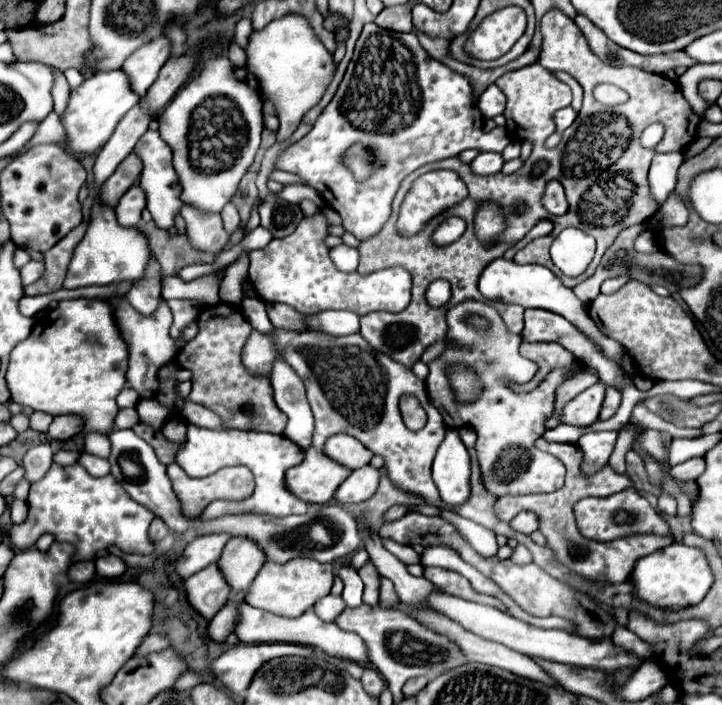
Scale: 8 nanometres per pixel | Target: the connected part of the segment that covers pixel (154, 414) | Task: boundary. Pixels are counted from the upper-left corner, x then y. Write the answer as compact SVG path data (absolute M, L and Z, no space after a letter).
M156 397L138 401L136 411L138 411L138 415L140 415L140 421L152 425L154 429L162 429L162 425L166 423L166 419L172 415L172 411L166 409L164 405L160 405L160 401L158 401Z

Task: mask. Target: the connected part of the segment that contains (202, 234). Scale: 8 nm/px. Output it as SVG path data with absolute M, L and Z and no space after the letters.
M182 207L182 217L186 221L186 235L190 243L202 251L218 253L228 243L228 233L222 227L220 213L196 211L196 207Z

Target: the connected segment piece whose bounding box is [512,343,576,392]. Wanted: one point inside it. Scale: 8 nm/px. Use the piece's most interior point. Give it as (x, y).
(547, 356)

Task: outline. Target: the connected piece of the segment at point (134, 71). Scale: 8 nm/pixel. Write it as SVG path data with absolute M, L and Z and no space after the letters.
M160 37L154 39L152 43L146 43L144 47L140 47L138 51L134 51L126 61L124 61L124 71L130 77L132 89L144 97L148 87L158 79L158 73L162 69L162 65L170 59L170 39L168 37Z

